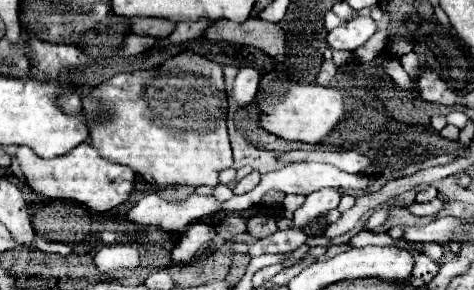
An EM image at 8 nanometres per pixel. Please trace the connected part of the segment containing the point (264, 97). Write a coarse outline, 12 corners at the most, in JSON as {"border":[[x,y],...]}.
{"border":[[262,76],[262,128],[322,142],[344,118],[342,88]]}

